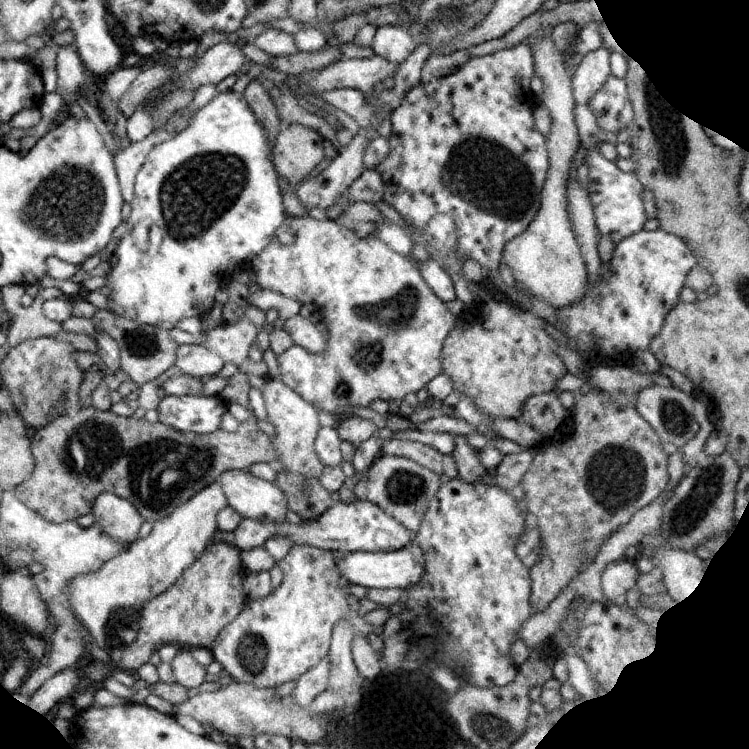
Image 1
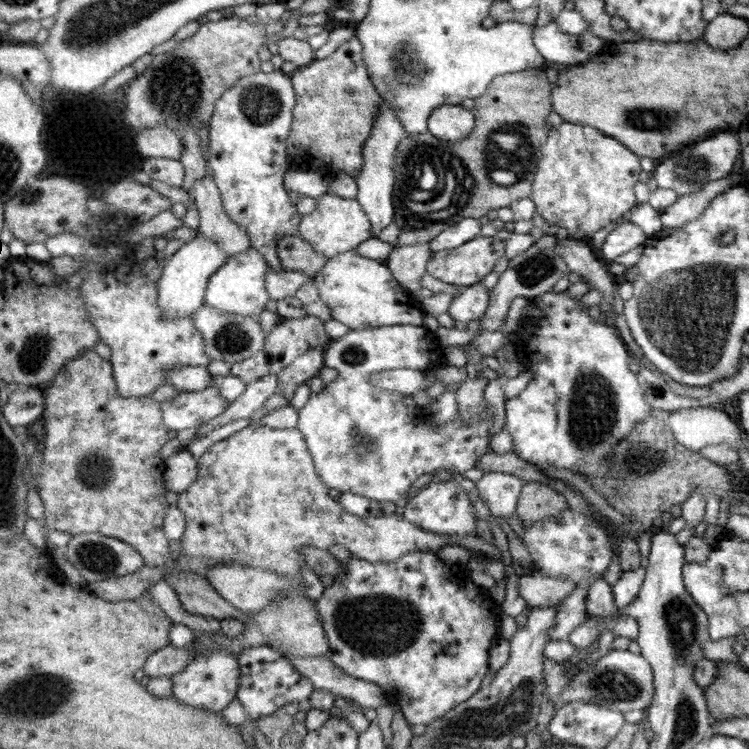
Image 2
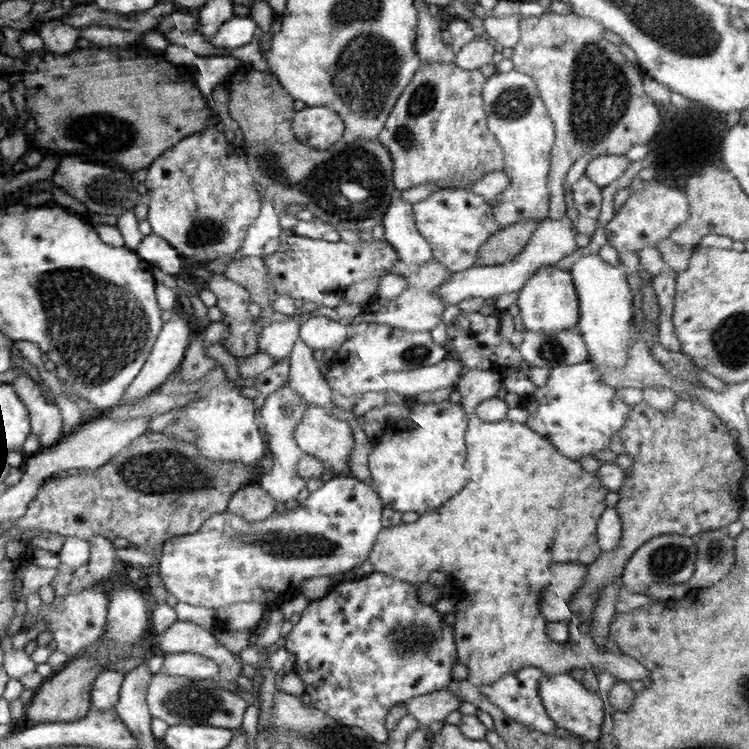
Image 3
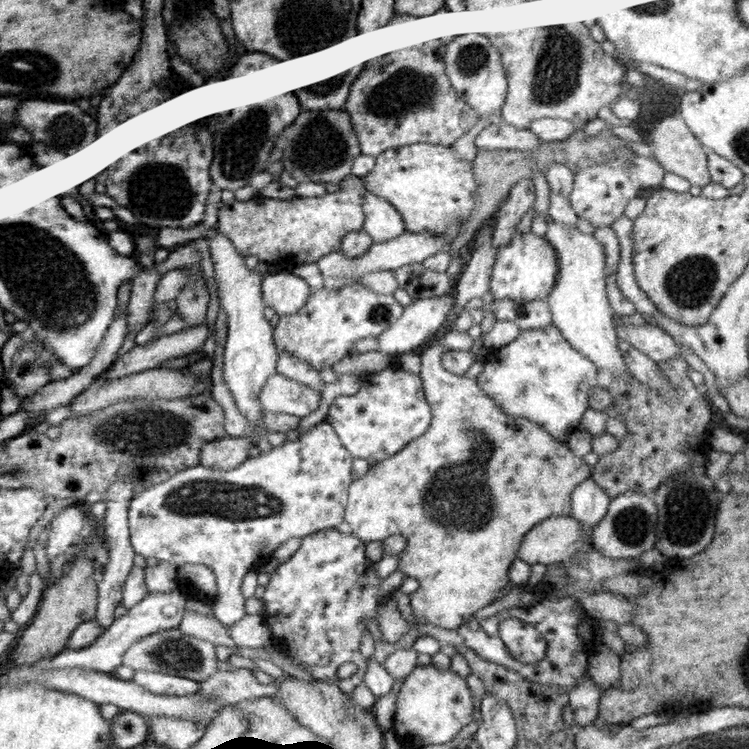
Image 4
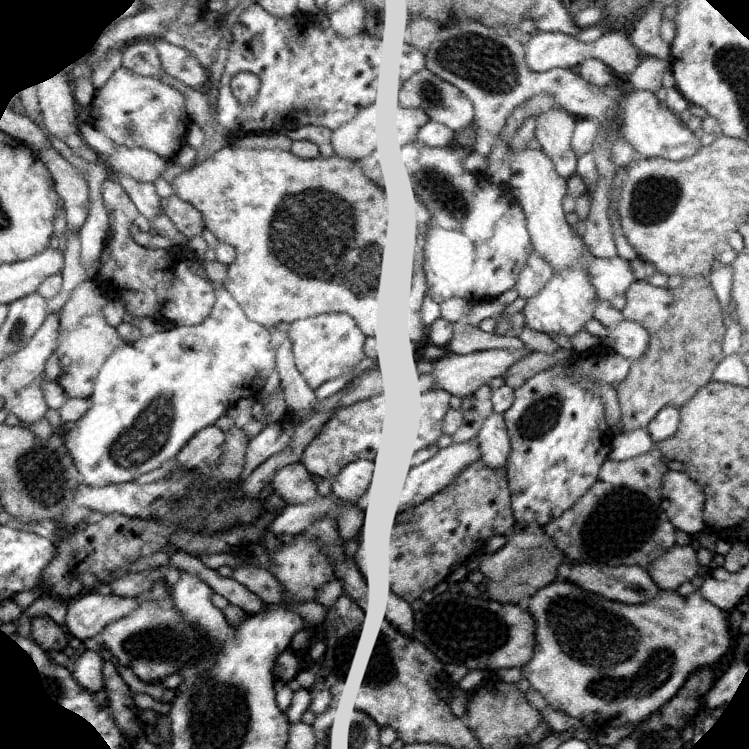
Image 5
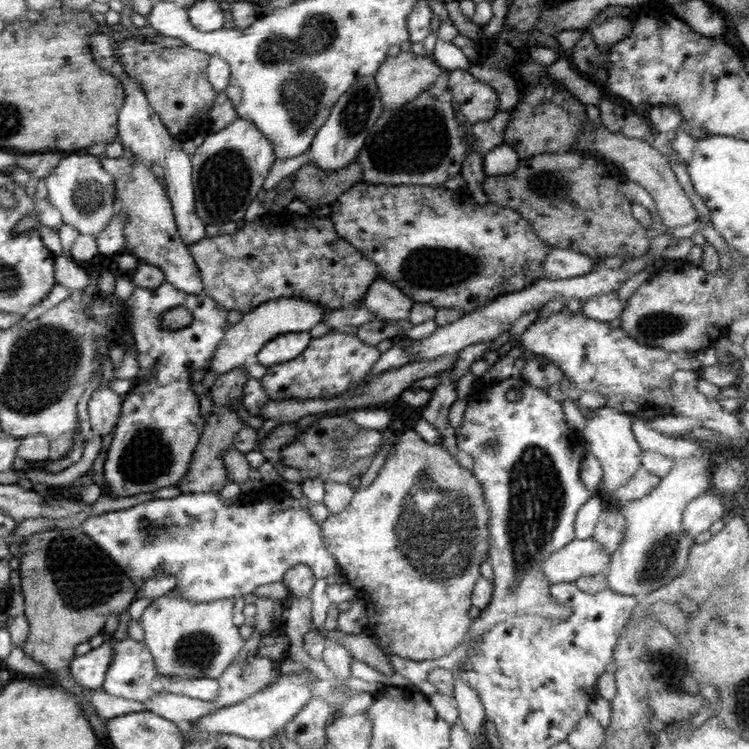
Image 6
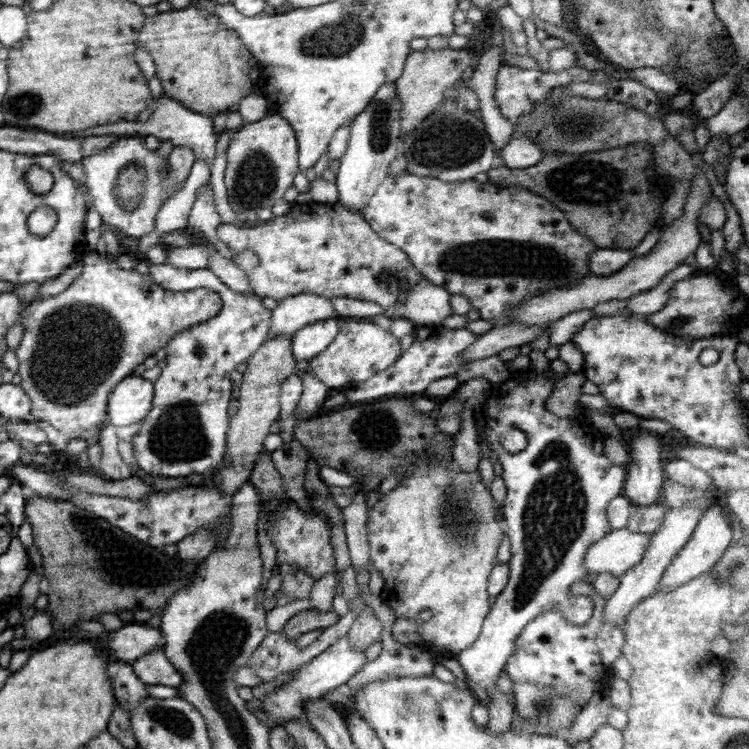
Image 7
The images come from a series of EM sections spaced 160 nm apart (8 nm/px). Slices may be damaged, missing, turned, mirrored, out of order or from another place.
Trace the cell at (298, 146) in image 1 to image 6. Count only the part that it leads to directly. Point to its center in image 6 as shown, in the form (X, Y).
(208, 475)

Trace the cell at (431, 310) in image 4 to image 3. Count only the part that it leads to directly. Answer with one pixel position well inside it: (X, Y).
(446, 375)

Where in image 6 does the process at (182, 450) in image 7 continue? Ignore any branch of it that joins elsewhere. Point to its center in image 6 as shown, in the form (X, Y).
(160, 425)

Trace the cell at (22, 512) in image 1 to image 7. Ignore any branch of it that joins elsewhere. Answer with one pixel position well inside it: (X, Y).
(320, 66)

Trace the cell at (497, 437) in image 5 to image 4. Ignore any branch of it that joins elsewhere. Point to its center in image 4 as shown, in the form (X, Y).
(384, 223)

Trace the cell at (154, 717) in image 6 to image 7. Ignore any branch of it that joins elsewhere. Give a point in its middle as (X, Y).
(171, 734)

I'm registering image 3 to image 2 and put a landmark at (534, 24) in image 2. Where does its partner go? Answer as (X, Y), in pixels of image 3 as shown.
(239, 27)

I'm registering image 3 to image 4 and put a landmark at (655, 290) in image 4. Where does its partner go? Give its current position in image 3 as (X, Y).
(692, 341)

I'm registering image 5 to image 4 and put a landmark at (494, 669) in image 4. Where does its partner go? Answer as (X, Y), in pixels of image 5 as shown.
(208, 90)

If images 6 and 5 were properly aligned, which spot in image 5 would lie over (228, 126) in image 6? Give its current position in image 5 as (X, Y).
(508, 663)

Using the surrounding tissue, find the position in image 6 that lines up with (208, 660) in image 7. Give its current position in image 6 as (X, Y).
(189, 672)

